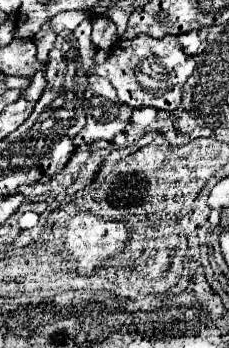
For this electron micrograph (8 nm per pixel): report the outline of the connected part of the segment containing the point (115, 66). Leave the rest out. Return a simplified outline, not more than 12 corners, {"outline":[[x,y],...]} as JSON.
{"outline":[[88,16],[82,68],[130,108],[176,110],[194,60],[176,36],[118,40],[96,64]]}

